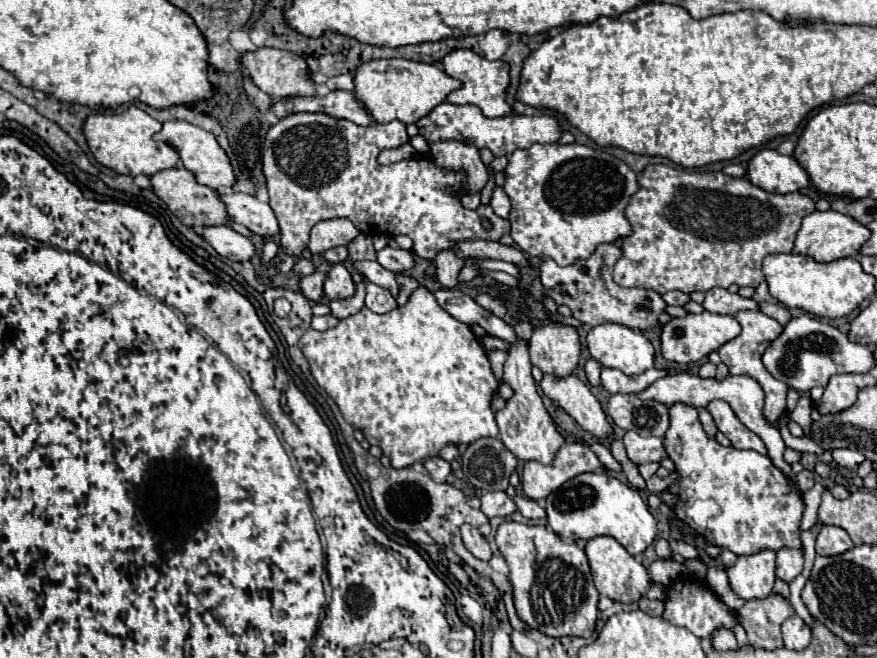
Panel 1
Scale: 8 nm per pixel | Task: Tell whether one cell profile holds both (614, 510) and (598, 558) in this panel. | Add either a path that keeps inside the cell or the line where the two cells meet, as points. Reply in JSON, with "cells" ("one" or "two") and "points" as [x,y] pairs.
{"cells":"two","points":[[588,541],[597,536],[611,536],[631,556],[637,557]]}

